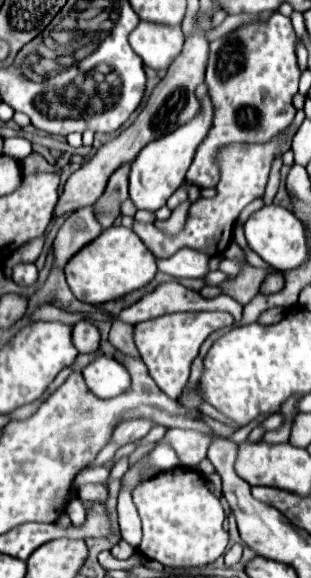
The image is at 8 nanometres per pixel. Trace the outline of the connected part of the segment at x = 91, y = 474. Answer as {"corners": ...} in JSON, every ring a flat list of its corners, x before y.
{"corners":[[86,468,84,472,80,472,80,476,76,476,76,488,80,490,84,484,104,484,108,478,108,470,106,468]]}

